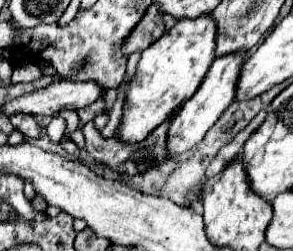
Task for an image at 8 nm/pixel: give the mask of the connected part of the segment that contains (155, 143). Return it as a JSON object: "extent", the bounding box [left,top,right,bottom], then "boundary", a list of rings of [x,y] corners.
{"extent":[83,118,171,174],"boundary":[[[171,118],[165,120],[159,128],[155,128],[155,132],[151,132],[151,136],[147,136],[147,140],[141,140],[139,144],[127,144],[123,140],[119,140],[119,134],[111,136],[111,138],[103,138],[103,134],[95,128],[93,122],[87,122],[83,126],[83,134],[85,134],[85,148],[87,152],[105,168],[109,168],[111,172],[117,174],[143,174],[147,170],[151,170],[153,166],[165,164],[171,156],[167,156],[167,128],[171,126]]]}

